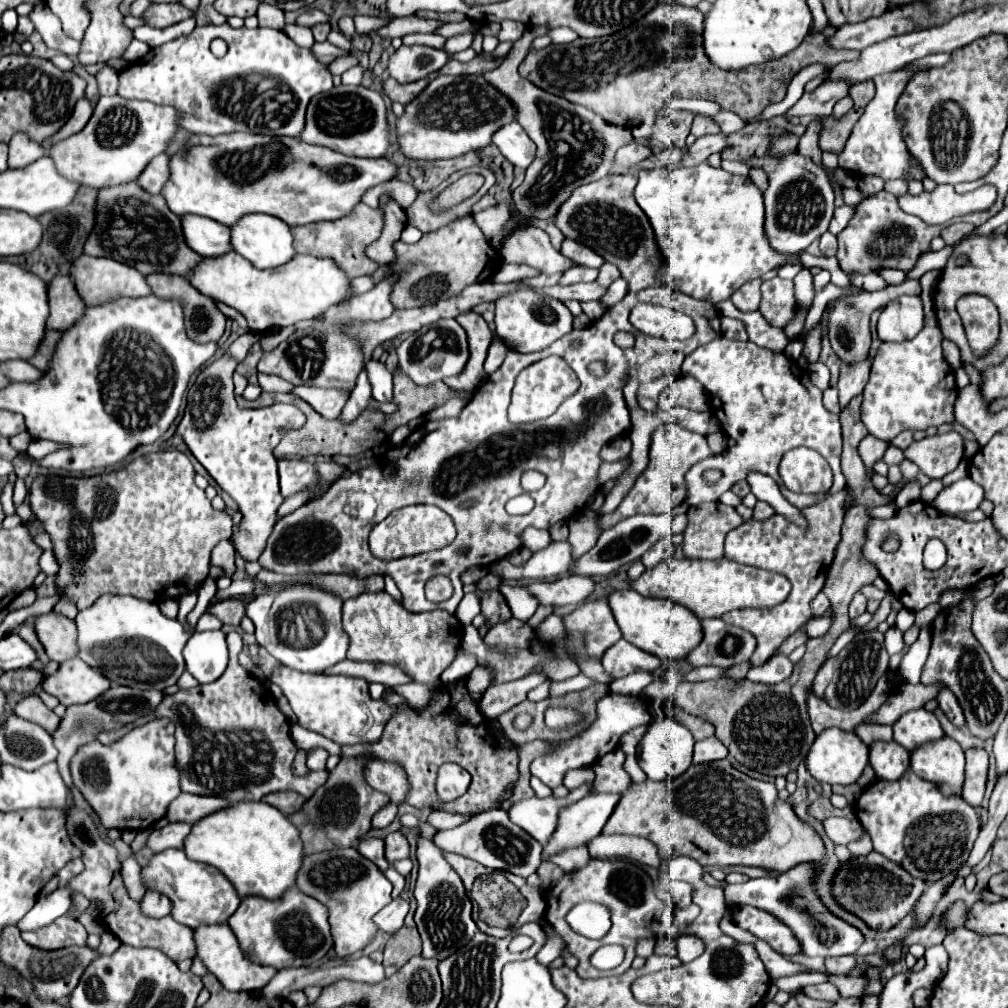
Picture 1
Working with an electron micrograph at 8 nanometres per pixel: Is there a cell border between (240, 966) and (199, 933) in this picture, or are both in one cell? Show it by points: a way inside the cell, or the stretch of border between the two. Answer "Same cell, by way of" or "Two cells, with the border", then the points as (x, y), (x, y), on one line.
Same cell, by way of (217, 958)

